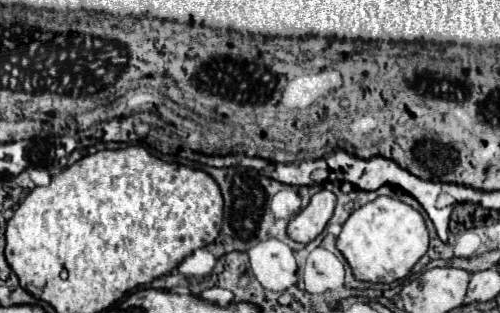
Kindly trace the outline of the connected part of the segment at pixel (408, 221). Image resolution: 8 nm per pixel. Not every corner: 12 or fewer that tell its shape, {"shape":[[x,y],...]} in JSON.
{"shape":[[360,206],[336,246],[358,280],[392,284],[426,254],[422,214]]}

